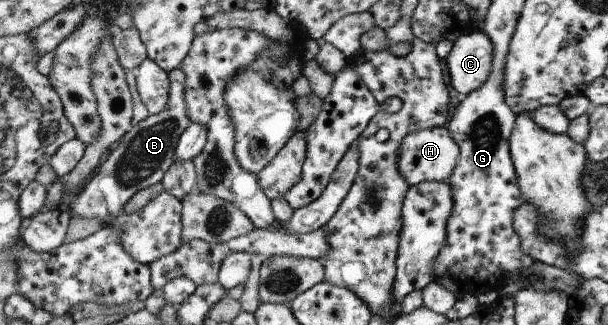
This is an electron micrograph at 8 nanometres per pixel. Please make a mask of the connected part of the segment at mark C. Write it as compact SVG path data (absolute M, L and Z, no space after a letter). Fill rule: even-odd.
M483 31L460 35L446 57L450 84L459 93L468 96L483 87L492 73L495 44Z

